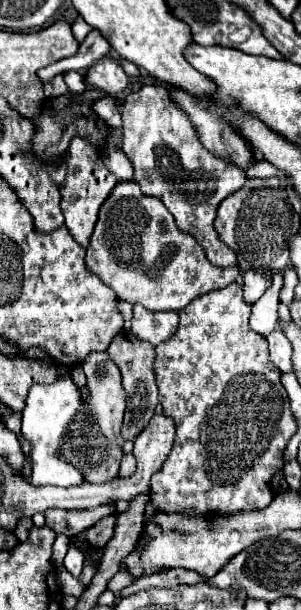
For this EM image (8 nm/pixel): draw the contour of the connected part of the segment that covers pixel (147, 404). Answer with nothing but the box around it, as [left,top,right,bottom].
[108,333,158,441]

